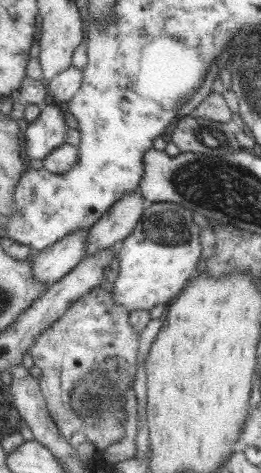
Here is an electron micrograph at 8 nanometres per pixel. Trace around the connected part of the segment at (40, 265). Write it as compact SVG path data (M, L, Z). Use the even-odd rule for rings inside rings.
M88 230L70 232L30 259L33 280L47 288L68 274L84 257Z

